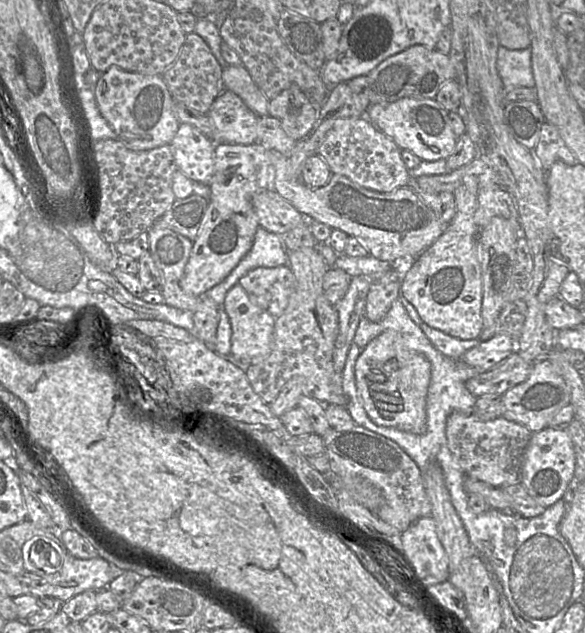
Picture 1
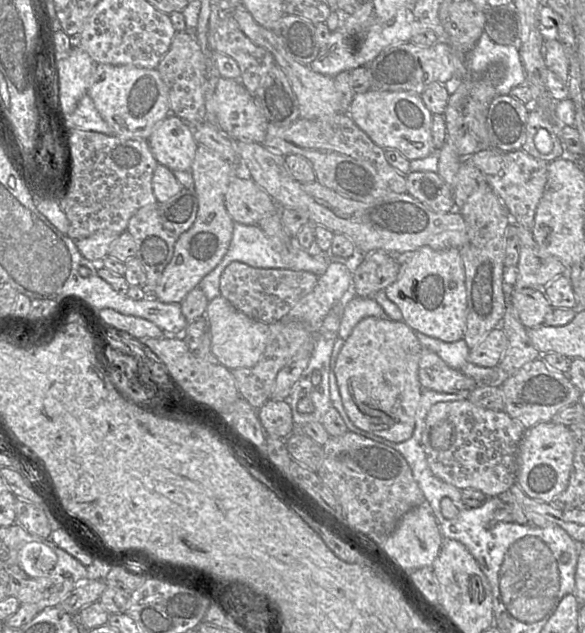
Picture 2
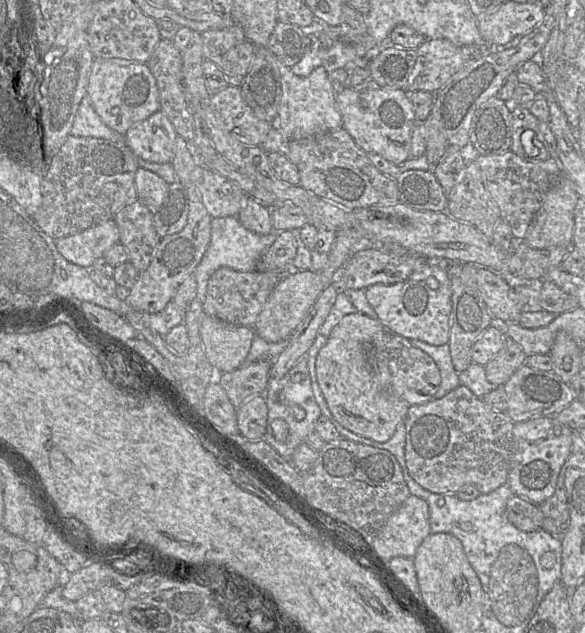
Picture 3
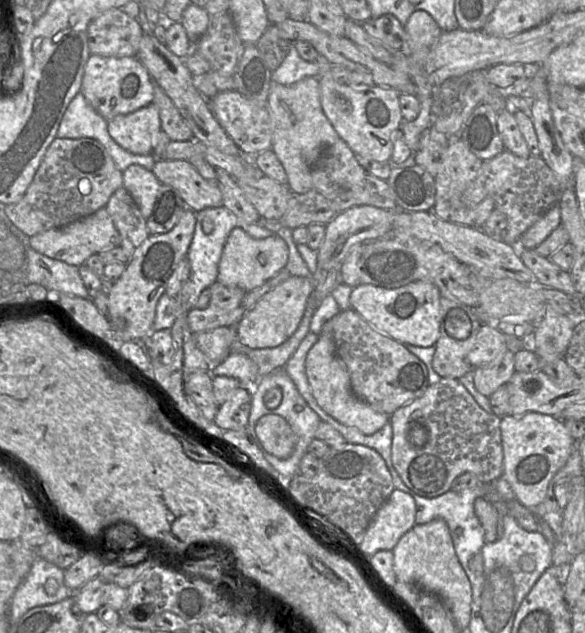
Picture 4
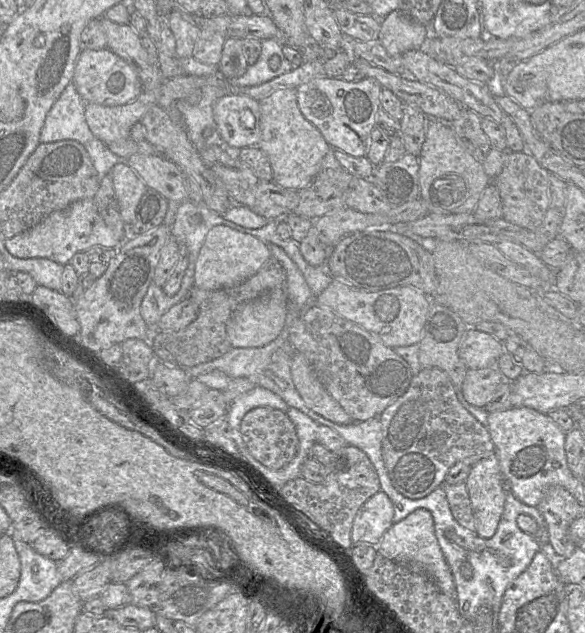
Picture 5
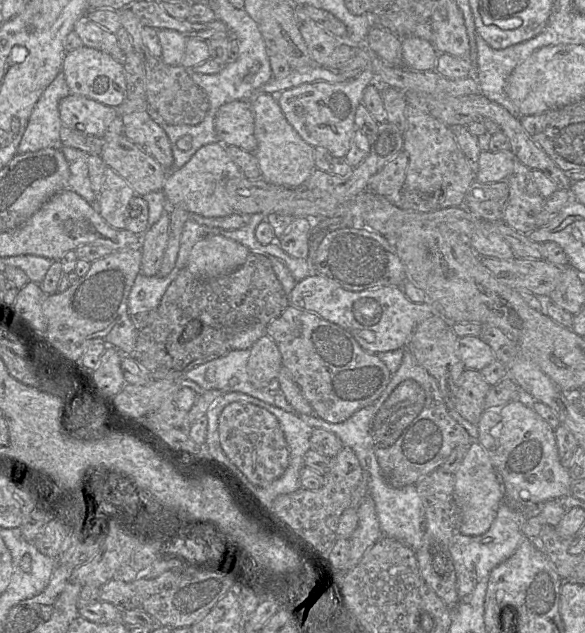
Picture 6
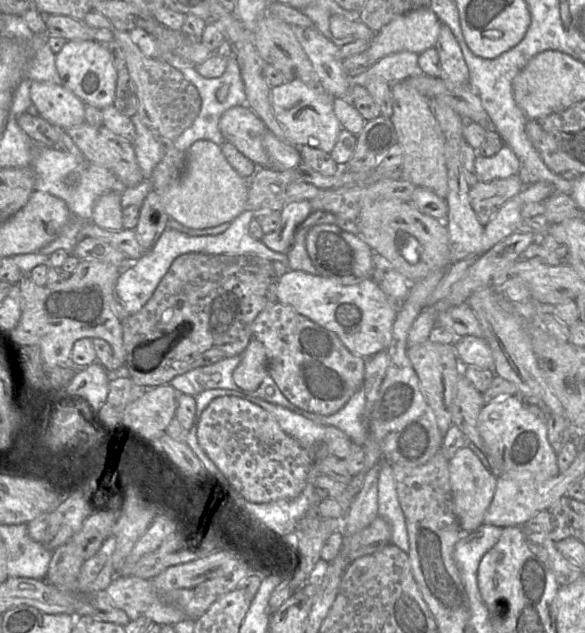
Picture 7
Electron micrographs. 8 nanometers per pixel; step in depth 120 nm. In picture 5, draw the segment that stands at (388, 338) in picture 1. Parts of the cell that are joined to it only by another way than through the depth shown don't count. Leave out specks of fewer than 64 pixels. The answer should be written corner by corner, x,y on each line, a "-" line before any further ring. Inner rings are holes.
295,353
292,358
291,377
295,388
297,389
305,404
317,414
337,424
351,424
353,422
361,422
354,421
351,416
342,408
342,406
327,392
319,378
317,377
314,369
311,367
309,361
302,353

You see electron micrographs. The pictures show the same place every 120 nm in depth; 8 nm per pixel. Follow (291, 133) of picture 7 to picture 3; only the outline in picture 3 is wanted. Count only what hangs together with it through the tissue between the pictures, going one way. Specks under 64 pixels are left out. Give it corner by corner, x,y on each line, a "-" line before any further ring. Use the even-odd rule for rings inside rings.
346,87
335,95
335,101
342,115
342,127
366,153
377,153
397,165
409,159
416,119
405,91
397,88
354,90

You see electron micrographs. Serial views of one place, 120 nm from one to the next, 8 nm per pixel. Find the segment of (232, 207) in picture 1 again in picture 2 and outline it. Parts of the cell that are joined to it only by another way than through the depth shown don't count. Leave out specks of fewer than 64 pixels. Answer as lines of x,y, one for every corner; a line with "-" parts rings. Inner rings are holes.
198,145
190,173
198,210
193,225
175,242
173,257
165,267
154,289
153,296
162,303
181,303
184,297
210,273
221,261
231,242
234,221
228,214
224,196
231,177
235,177
237,165
230,164
216,151

